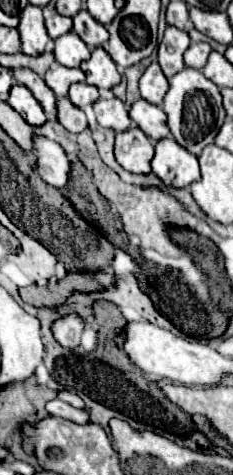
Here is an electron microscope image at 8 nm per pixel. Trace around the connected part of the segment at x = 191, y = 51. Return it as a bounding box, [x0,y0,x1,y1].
[185,43,211,69]

